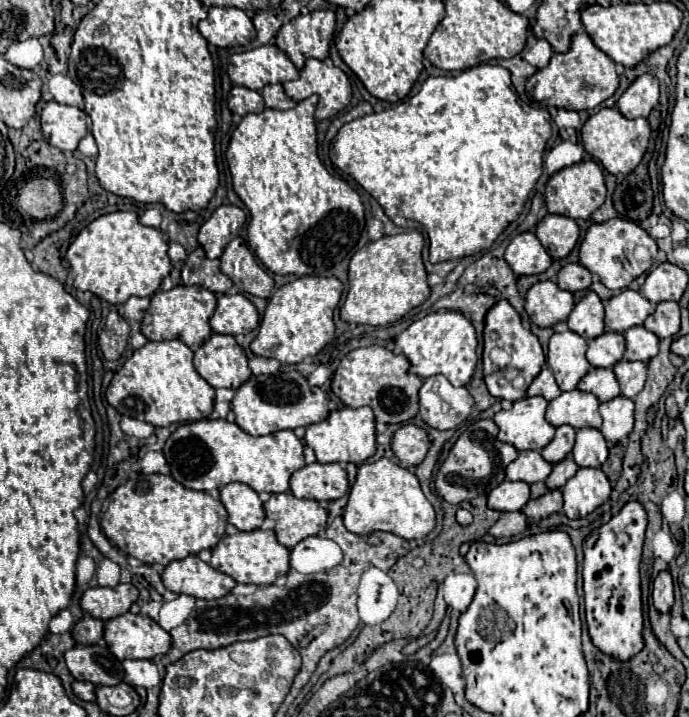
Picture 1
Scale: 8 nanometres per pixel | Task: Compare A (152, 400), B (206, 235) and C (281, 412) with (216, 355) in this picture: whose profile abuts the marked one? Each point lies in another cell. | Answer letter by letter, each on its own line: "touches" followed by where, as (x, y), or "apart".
A: touches (200, 374)
B: apart
C: touches (243, 382)

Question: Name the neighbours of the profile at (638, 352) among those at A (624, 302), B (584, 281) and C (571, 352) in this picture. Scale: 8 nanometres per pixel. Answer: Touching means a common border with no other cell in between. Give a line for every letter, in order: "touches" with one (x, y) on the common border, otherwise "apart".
A: touches (632, 326)
B: apart
C: apart

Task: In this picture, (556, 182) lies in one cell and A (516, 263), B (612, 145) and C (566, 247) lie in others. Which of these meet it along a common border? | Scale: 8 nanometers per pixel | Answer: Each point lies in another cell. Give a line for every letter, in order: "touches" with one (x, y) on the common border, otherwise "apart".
A: apart
B: touches (596, 162)
C: touches (563, 216)

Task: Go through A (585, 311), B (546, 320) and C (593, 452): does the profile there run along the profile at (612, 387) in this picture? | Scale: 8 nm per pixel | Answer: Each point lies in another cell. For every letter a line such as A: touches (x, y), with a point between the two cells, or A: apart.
A: apart
B: apart
C: apart

